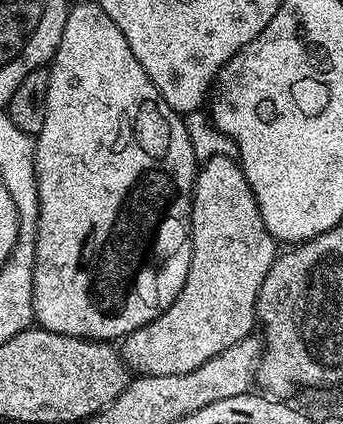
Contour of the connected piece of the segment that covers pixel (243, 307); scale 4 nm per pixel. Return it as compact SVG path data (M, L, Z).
M232 155L213 157L198 167L197 181L193 184L193 209L189 215L189 226L193 230L193 253L183 290L179 290L175 302L171 302L171 306L163 310L159 318L124 337L120 345L121 359L134 373L162 376L199 370L207 358L215 358L215 354L227 350L227 346L235 346L235 342L254 331L259 286L263 286L267 270L271 270L277 261L279 244L267 230L255 194L240 163Z

